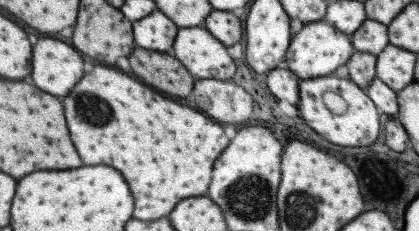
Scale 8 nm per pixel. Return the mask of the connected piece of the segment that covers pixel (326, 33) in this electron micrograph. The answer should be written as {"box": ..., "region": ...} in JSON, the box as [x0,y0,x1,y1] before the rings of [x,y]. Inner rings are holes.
{"box":[283,21,355,79],"region":[[[325,21],[304,23],[301,29],[292,37],[283,57],[285,69],[289,69],[298,79],[317,78],[327,76],[345,64],[351,53],[355,50],[352,47],[349,35],[335,30]]]}

